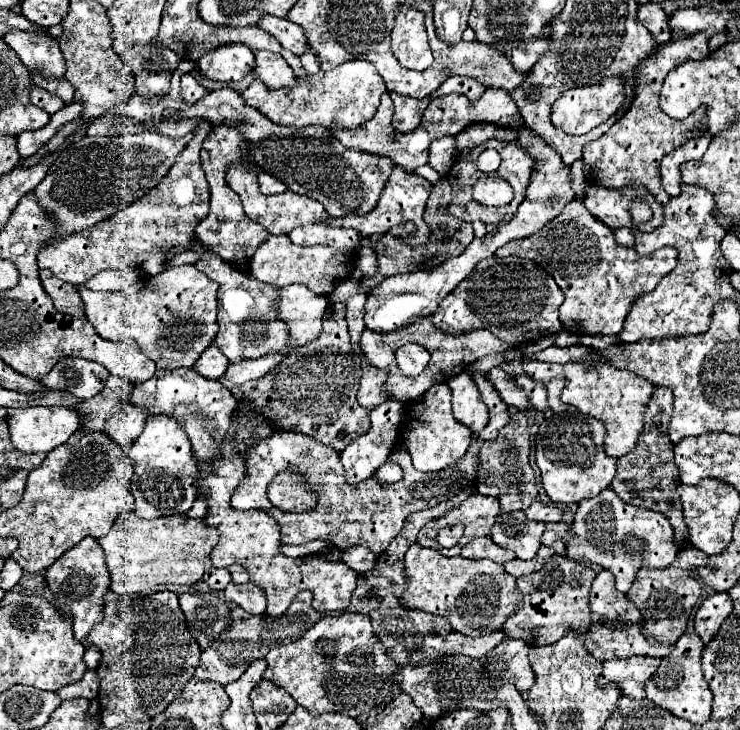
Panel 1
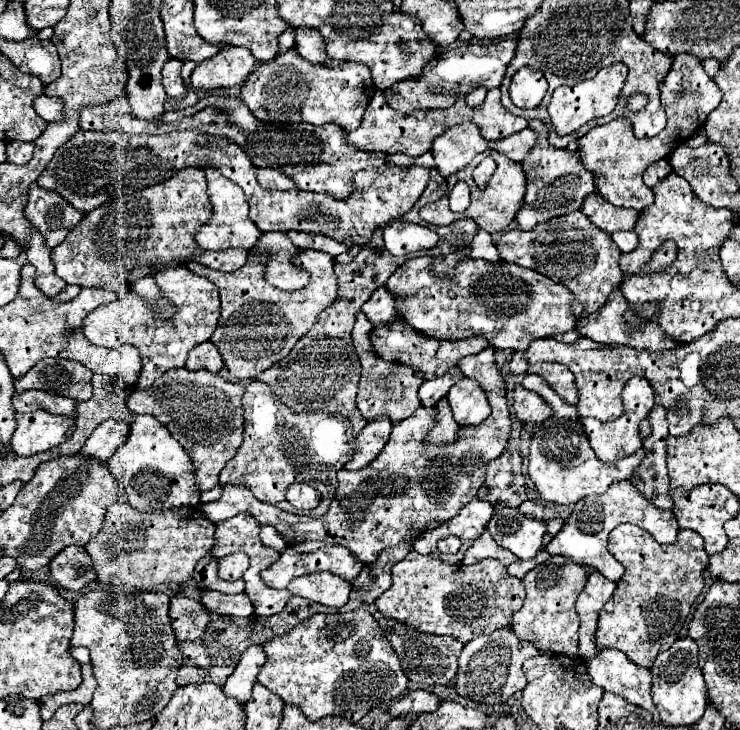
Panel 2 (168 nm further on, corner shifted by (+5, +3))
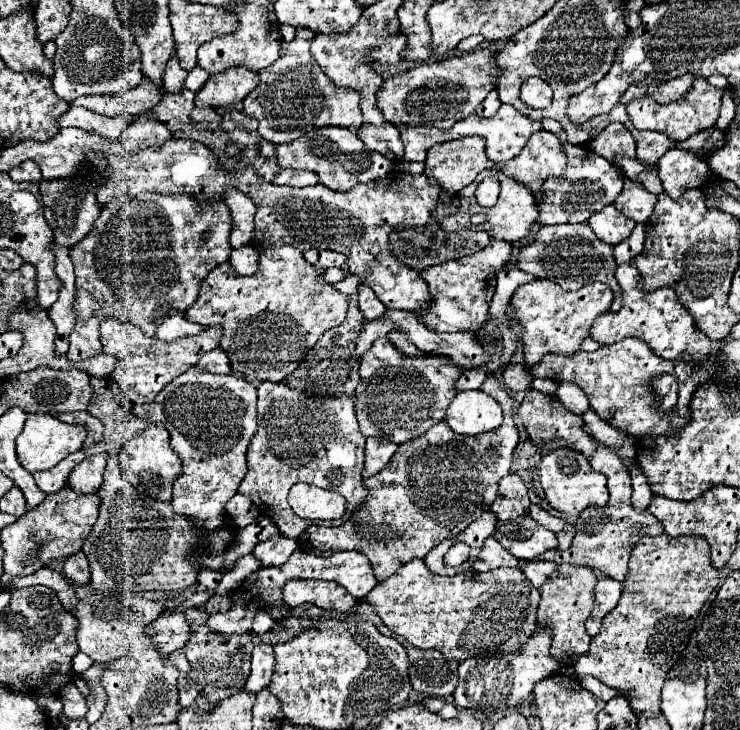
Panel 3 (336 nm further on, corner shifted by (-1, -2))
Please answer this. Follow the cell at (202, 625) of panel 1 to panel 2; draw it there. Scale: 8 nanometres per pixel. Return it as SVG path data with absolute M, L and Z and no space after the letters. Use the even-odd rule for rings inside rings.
M172 596L170 598L170 618L176 638L182 640L196 640L200 638L210 622L210 610L200 604L200 600L192 600L186 596Z

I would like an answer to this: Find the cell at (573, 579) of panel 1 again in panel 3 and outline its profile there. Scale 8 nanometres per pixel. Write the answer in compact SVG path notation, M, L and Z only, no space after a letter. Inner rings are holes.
M558 565L558 573L554 573L554 581L546 581L546 585L540 587L542 599L538 605L538 623L552 627L554 657L562 665L572 665L580 655L584 655L590 649L592 637L586 633L584 623L590 617L590 611L594 605L596 581L598 581L598 575L590 567Z

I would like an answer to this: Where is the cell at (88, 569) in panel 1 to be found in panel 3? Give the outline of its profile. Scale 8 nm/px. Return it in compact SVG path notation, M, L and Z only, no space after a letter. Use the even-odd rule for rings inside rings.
M74 553L64 561L64 575L76 583L76 585L86 585L90 581L90 569L88 569L88 559L86 555Z

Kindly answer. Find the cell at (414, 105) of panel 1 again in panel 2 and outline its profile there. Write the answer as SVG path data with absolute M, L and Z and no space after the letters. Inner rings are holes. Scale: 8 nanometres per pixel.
M502 40L498 44L462 44L454 50L442 52L432 64L424 66L424 76L420 80L404 80L388 88L386 100L394 110L426 110L426 108L448 108L454 104L456 98L464 98L468 90L476 86L494 88L500 86L504 72L514 58L518 48L516 40Z

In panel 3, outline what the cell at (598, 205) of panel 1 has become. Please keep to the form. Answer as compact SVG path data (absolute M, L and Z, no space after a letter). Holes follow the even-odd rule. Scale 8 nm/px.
M606 205L602 211L594 213L588 225L596 233L596 237L608 245L618 245L620 241L628 239L632 229L636 227L636 223L624 217L614 205Z

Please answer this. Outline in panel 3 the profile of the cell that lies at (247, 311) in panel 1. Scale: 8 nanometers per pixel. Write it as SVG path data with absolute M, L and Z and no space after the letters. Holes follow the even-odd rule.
M284 245L278 249L266 249L260 253L260 269L252 277L238 275L228 261L218 265L208 273L202 283L198 301L184 313L188 321L200 325L222 325L222 343L220 347L230 357L232 369L246 375L246 379L258 381L284 381L304 359L306 353L318 343L318 339L332 327L340 325L346 317L348 301L342 293L334 291L332 285L322 283L320 269L314 265L306 265L306 259L292 245Z

